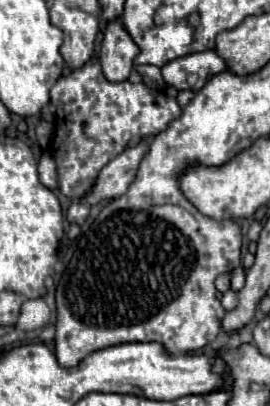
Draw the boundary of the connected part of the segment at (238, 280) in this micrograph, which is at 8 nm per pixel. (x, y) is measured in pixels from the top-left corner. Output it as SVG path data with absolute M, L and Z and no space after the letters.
M239 266L231 271L230 288L234 292L238 292L245 284L245 271Z

